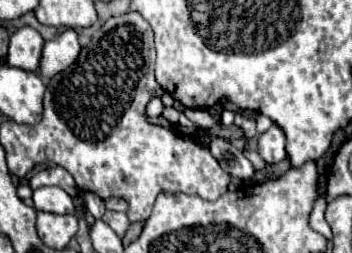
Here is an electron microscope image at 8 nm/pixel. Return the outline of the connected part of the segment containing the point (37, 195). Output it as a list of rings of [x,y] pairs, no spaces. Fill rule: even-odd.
[[[39,187],[33,191],[33,203],[37,211],[47,213],[73,213],[73,201],[61,187]]]

